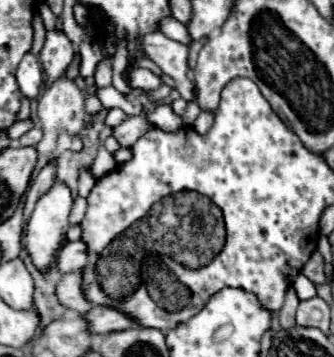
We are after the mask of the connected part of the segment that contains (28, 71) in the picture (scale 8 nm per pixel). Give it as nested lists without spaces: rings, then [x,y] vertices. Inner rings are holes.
[[[32,53],[24,55],[24,59],[22,59],[22,63],[18,65],[18,71],[16,71],[16,81],[18,81],[20,91],[28,99],[38,97],[44,79],[42,79],[42,67],[40,67],[36,55],[32,55]]]

